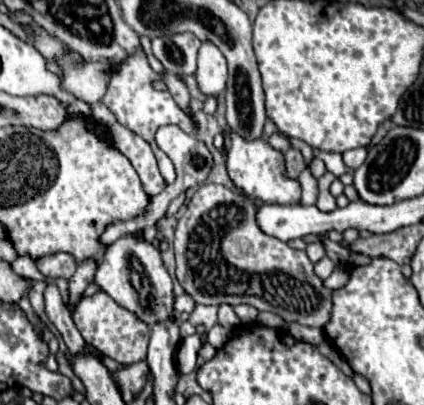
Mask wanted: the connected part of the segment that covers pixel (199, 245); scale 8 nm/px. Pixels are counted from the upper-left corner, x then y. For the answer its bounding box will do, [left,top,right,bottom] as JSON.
[174,184,330,328]

